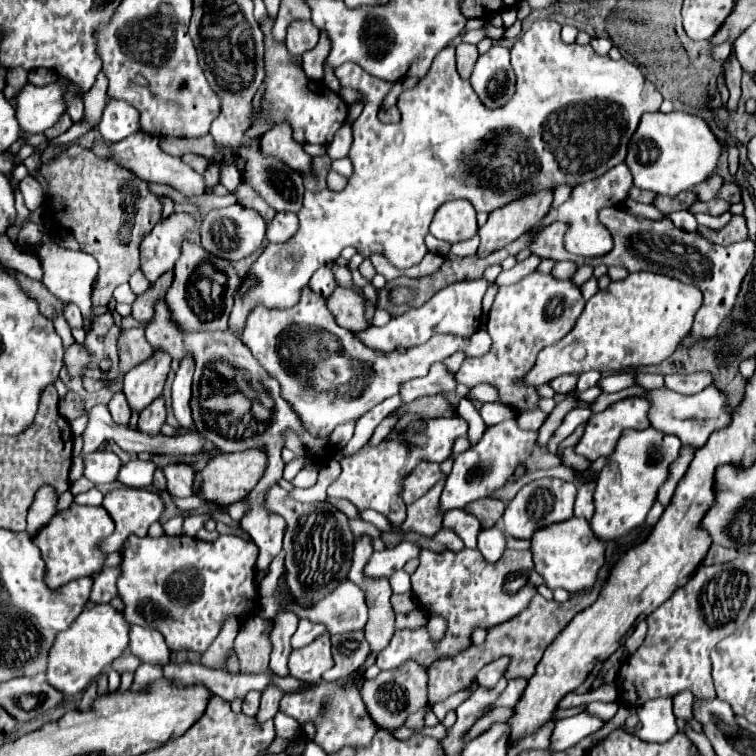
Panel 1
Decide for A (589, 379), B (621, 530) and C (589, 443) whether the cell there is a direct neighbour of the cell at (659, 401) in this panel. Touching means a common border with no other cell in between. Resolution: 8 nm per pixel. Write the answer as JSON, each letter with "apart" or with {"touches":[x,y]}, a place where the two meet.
{"A":"apart","B":{"touches":[667,432]},"C":{"touches":[650,409]}}

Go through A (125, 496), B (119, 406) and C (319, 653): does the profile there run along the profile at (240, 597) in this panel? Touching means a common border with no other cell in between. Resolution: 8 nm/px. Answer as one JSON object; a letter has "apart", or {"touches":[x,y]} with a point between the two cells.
{"A":{"touches":[131,536]},"B":"apart","C":"apart"}

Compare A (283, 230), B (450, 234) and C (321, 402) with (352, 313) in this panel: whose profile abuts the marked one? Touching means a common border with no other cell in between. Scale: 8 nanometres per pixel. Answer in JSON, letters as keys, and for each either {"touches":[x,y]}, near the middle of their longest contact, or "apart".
{"A":"apart","B":"apart","C":{"touches":[335,318]}}

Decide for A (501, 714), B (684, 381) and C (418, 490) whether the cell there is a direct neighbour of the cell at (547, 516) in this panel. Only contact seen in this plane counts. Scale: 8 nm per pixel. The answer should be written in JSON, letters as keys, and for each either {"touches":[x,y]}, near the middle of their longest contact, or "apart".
{"A":"apart","B":"apart","C":"apart"}

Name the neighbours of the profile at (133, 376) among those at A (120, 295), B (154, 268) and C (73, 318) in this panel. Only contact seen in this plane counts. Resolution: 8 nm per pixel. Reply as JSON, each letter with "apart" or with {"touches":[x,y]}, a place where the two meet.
{"A":"apart","B":"apart","C":"apart"}

